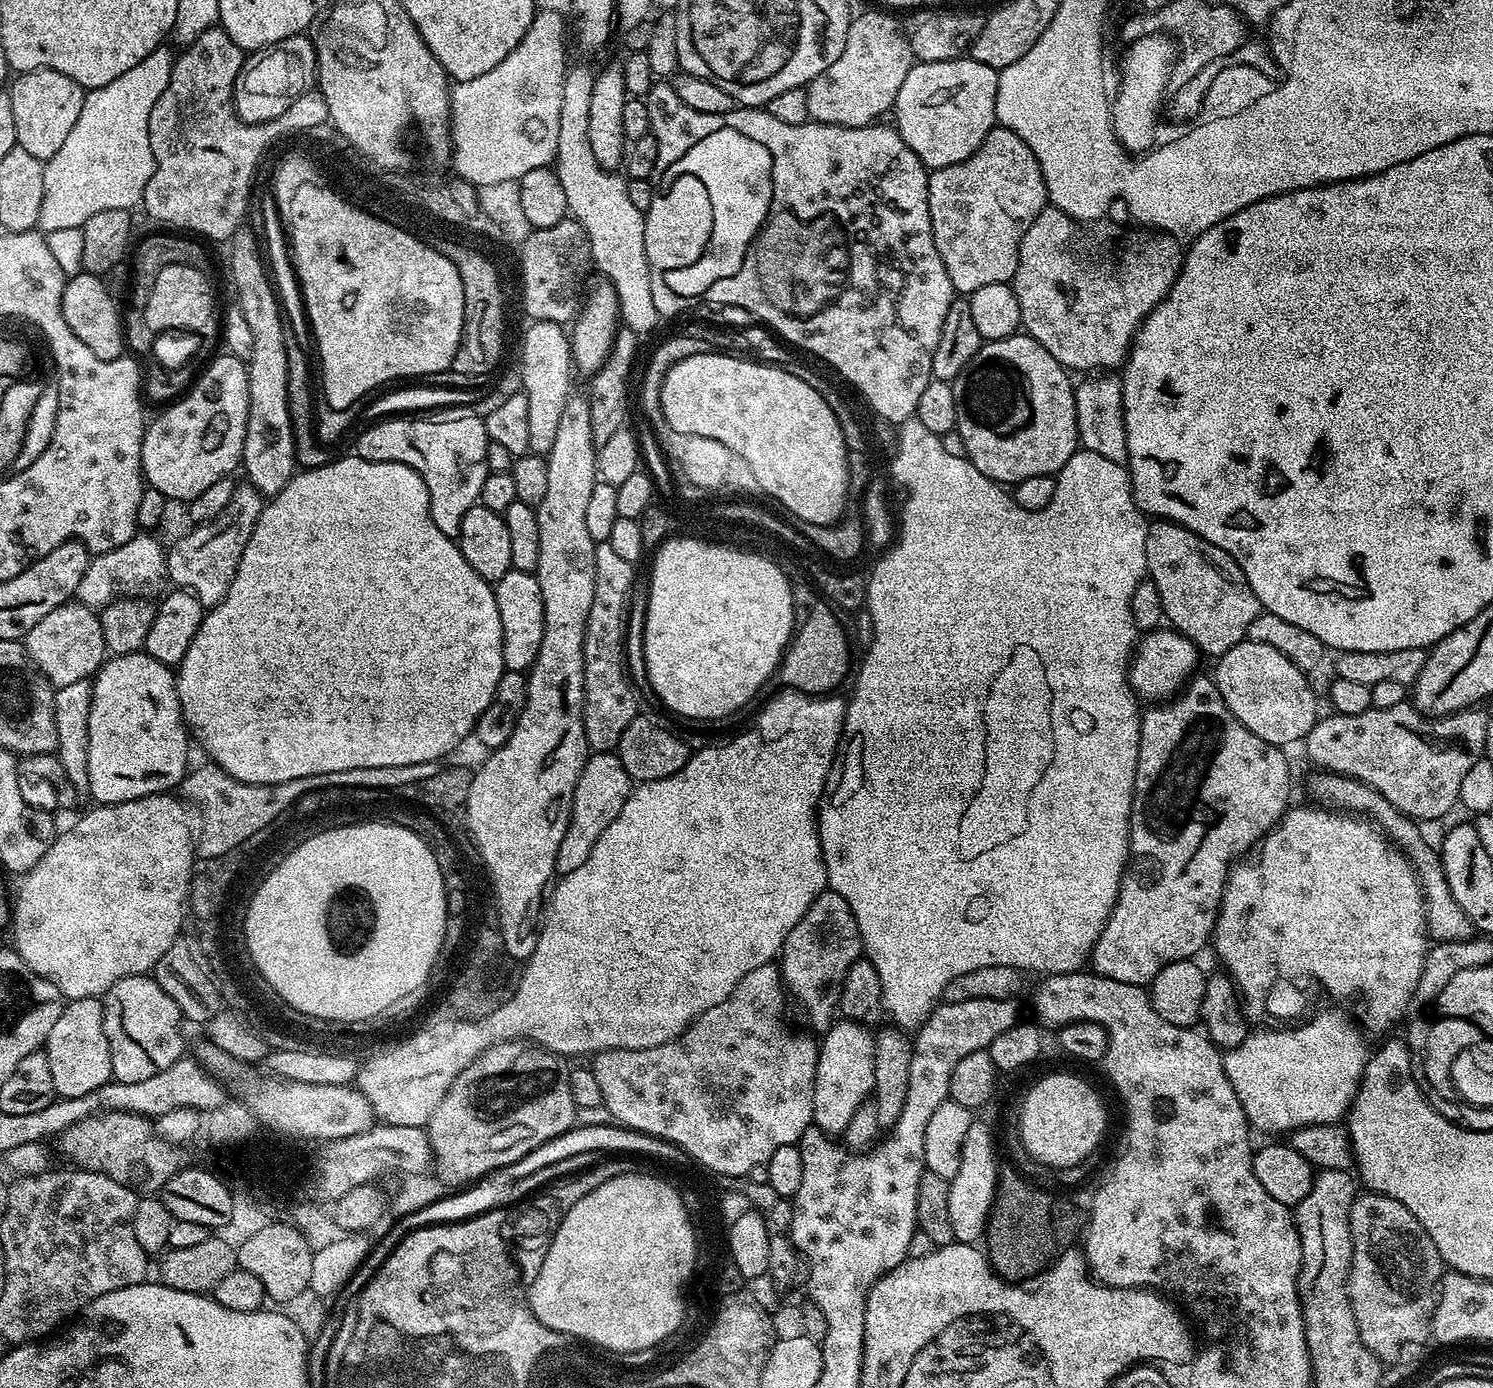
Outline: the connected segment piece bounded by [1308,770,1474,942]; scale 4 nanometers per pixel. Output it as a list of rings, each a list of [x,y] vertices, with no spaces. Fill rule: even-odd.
[[[1323,770],[1315,773],[1317,776],[1308,784],[1308,792],[1313,796],[1317,805],[1329,810],[1339,810],[1349,814],[1359,814],[1369,821],[1375,822],[1386,833],[1389,840],[1404,853],[1412,862],[1416,875],[1420,877],[1420,889],[1424,891],[1424,913],[1428,919],[1428,934],[1433,941],[1447,942],[1450,940],[1471,940],[1474,936],[1474,927],[1468,920],[1462,907],[1454,900],[1450,886],[1443,874],[1443,862],[1440,860],[1437,849],[1431,848],[1424,841],[1420,833],[1421,825],[1411,816],[1404,816],[1378,790],[1366,786],[1349,776],[1339,776],[1336,772]]]

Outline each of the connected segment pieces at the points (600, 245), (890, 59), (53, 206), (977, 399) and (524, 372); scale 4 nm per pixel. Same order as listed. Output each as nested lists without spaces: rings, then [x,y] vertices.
[[[574,63],[567,69],[563,83],[562,114],[559,117],[559,135],[554,171],[558,174],[558,182],[562,182],[562,191],[566,193],[566,206],[571,219],[576,220],[586,230],[592,263],[595,271],[600,271],[605,281],[614,286],[618,294],[620,319],[623,327],[629,328],[637,334],[652,332],[656,323],[662,320],[658,306],[654,306],[654,294],[650,294],[650,266],[646,258],[646,238],[644,237],[644,213],[635,208],[630,202],[628,186],[623,175],[601,166],[598,158],[594,158],[590,147],[590,101],[594,95],[596,72],[588,69],[584,64]]]
[[[887,11],[853,15],[848,25],[846,44],[838,60],[807,85],[809,117],[818,124],[866,126],[875,124],[883,112],[893,111],[898,90],[911,70],[914,57],[907,35],[896,25],[895,15]]]
[[[168,46],[155,48],[138,66],[130,66],[122,78],[114,78],[114,82],[106,82],[106,86],[98,86],[85,91],[82,102],[82,114],[78,114],[78,122],[74,122],[74,130],[66,137],[66,142],[58,149],[58,154],[50,158],[44,166],[44,193],[42,194],[42,210],[39,227],[45,233],[67,228],[83,228],[94,214],[101,210],[135,209],[143,201],[146,182],[150,182],[150,174],[156,169],[156,159],[150,146],[150,110],[158,102],[162,90],[170,82],[174,52]]]
[[[1017,334],[981,343],[978,354],[951,381],[954,406],[958,406],[956,432],[965,443],[968,461],[986,478],[1001,486],[1014,486],[1026,478],[1055,476],[1078,451],[1078,419],[1075,413],[1074,380],[1033,336]]]
[[[533,320],[527,325],[520,344],[520,384],[529,407],[530,446],[528,452],[547,457],[562,422],[562,410],[573,395],[572,342],[565,325]]]

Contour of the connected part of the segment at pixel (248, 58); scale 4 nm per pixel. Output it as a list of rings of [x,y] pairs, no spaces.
[[[304,34],[291,36],[269,48],[252,50],[245,55],[232,91],[232,105],[242,122],[261,124],[278,118],[317,83],[316,45],[306,37]]]

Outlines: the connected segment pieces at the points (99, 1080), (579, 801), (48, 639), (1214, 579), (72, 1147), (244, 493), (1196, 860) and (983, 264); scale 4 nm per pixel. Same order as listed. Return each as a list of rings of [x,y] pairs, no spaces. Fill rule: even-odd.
[[[78,998],[65,1003],[58,1014],[58,1022],[50,1029],[48,1041],[43,1049],[50,1058],[50,1074],[54,1078],[54,1090],[60,1098],[82,1098],[82,1094],[90,1094],[90,1090],[98,1090],[98,1086],[112,1080],[112,1059],[110,1046],[104,1029],[104,1002],[100,998]]]
[[[592,752],[589,755],[582,774],[578,774],[566,834],[562,834],[562,846],[558,846],[556,870],[560,876],[578,870],[578,866],[582,866],[586,858],[590,858],[590,850],[594,850],[594,842],[598,842],[598,838],[602,838],[602,830],[606,830],[606,826],[610,826],[610,822],[614,822],[614,818],[622,814],[622,806],[626,806],[633,787],[634,781],[626,774],[615,752]]]
[[[69,602],[50,610],[34,630],[24,635],[24,651],[40,673],[57,689],[70,686],[70,682],[88,680],[106,659],[99,615],[93,609],[79,602]]]
[[[1153,519],[1146,530],[1146,573],[1156,587],[1160,608],[1169,625],[1180,632],[1201,653],[1219,658],[1234,645],[1242,643],[1250,630],[1250,622],[1262,611],[1258,594],[1250,590],[1246,574],[1214,542],[1198,538],[1194,530],[1176,524],[1173,520]]]
[[[101,1112],[99,1116],[82,1118],[82,1122],[74,1122],[74,1126],[61,1132],[58,1142],[61,1154],[73,1160],[77,1169],[103,1172],[114,1182],[127,1184],[133,1190],[145,1188],[148,1194],[163,1189],[164,1183],[182,1167],[181,1149],[163,1140],[149,1117],[133,1112]]]
[[[237,483],[230,502],[226,502],[226,510],[222,510],[218,518],[189,527],[189,532],[173,548],[167,549],[167,579],[173,580],[177,589],[194,594],[205,610],[222,602],[230,590],[230,582],[234,582],[242,550],[246,550],[246,542],[252,537],[265,503],[265,497],[260,495],[253,484]]]
[[[1199,676],[1189,679],[1171,702],[1149,707],[1140,718],[1128,863],[1114,910],[1090,957],[1091,967],[1114,982],[1148,986],[1170,962],[1199,957],[1204,943],[1213,939],[1230,866],[1259,845],[1290,804],[1288,760],[1283,751],[1246,730],[1224,705],[1215,683]]]
[[[993,126],[982,146],[978,146],[970,158],[954,166],[929,171],[928,201],[934,246],[938,246],[938,254],[946,266],[946,274],[950,274],[953,289],[960,294],[971,294],[974,290],[982,290],[982,286],[1012,281],[1022,238],[1026,238],[1026,230],[1030,230],[1034,218],[1038,218],[1038,214],[1042,214],[1042,210],[1050,204],[1044,175],[1038,166],[1038,158],[1034,158],[1034,150],[1030,150],[1030,146],[1026,146],[1014,130],[999,126]]]

